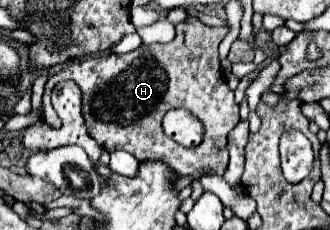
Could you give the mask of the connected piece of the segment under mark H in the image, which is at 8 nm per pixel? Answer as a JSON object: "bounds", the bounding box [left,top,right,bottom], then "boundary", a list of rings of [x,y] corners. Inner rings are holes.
{"bounds":[42,19,240,175],"boundary":[[[188,19],[178,25],[176,39],[166,45],[142,45],[124,55],[104,53],[74,61],[48,79],[42,97],[42,119],[48,125],[58,125],[50,93],[56,83],[72,79],[82,89],[82,113],[88,133],[104,149],[128,151],[138,161],[162,159],[180,175],[190,175],[200,169],[210,169],[210,175],[224,175],[228,167],[226,135],[240,121],[240,105],[234,99],[234,91],[226,85],[218,59],[218,45],[226,33],[228,27],[208,27],[198,19]],[[178,107],[192,111],[204,123],[204,141],[194,149],[178,145],[162,131],[164,113]]]}

